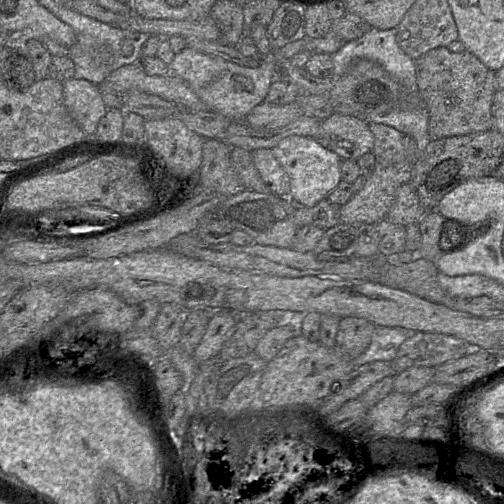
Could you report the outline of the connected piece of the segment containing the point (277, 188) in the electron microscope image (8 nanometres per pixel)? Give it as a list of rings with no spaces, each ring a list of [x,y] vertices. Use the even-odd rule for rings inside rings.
[[[258,149],[252,152],[254,165],[270,192],[278,197],[288,197],[290,179],[271,149]]]

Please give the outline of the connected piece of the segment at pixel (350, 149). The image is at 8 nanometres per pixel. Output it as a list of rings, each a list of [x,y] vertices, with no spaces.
[[[340,113],[321,120],[314,139],[343,160],[357,160],[374,146],[373,133],[364,118]]]

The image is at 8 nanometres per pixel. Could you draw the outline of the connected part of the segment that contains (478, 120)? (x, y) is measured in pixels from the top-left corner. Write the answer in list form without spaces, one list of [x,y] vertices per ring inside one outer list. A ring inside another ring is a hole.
[[[447,47],[429,50],[415,60],[418,93],[429,115],[429,139],[483,132],[493,127],[492,103],[496,92],[495,72],[487,68],[475,55],[465,50],[455,53]]]

